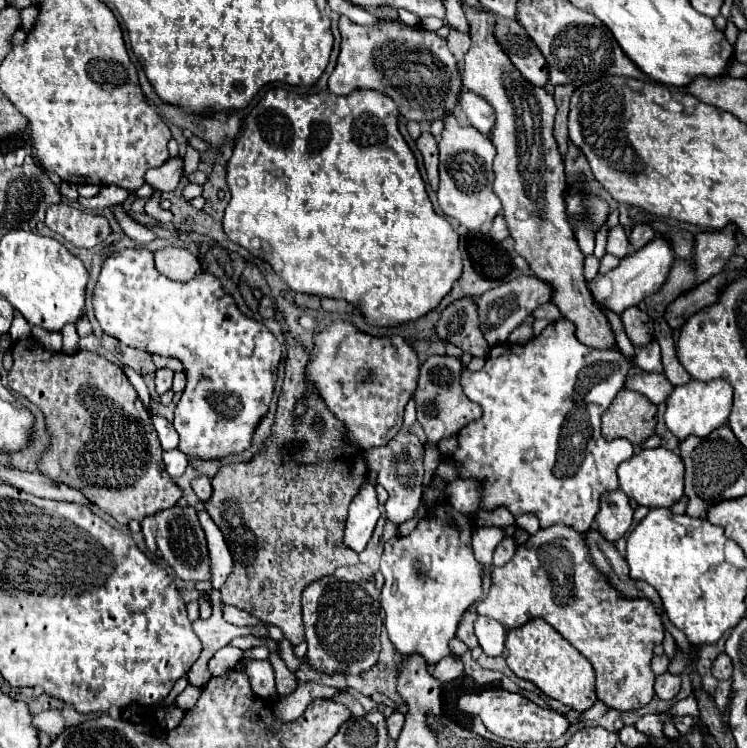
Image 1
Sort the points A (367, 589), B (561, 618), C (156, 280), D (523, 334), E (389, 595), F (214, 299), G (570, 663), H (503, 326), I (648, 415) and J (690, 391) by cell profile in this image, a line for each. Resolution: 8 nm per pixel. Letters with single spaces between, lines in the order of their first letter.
A
B
C F
D
E
G
H
I
J

